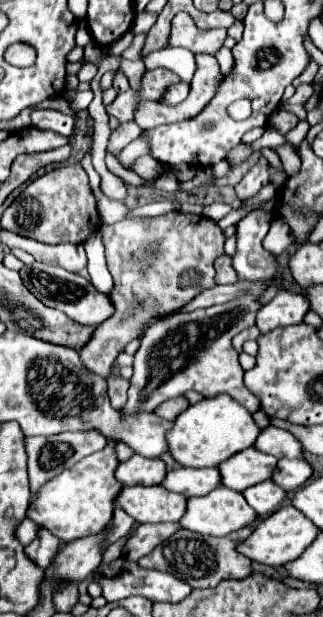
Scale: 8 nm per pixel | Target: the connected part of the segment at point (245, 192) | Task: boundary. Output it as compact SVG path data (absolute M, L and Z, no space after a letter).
M261 155L259 161L251 167L251 171L235 185L237 197L239 199L253 197L265 183L269 183L269 169L271 169L271 163Z

